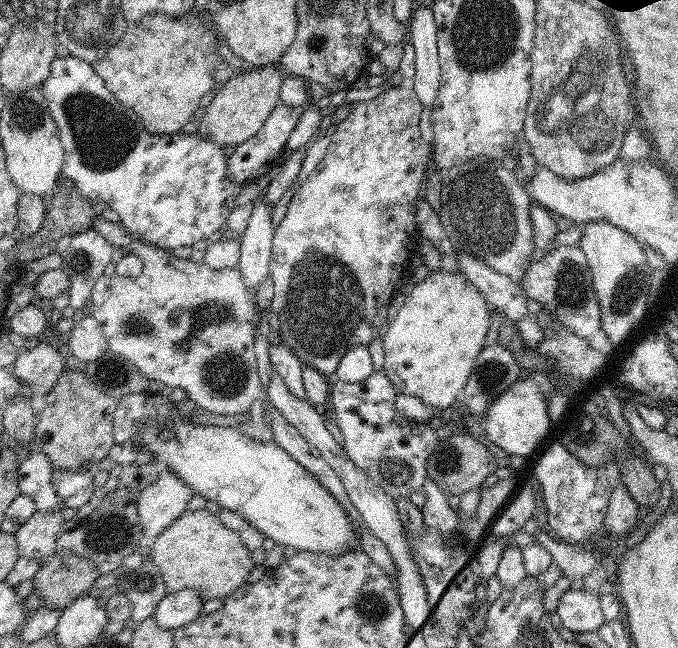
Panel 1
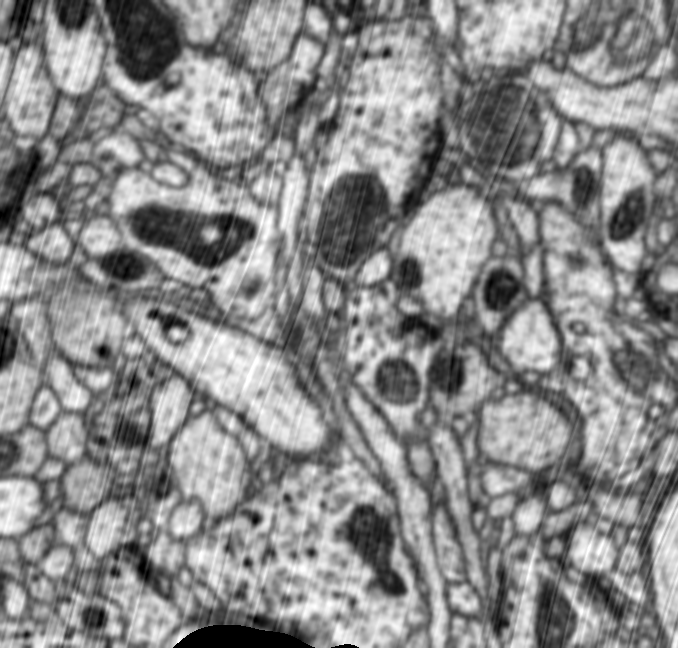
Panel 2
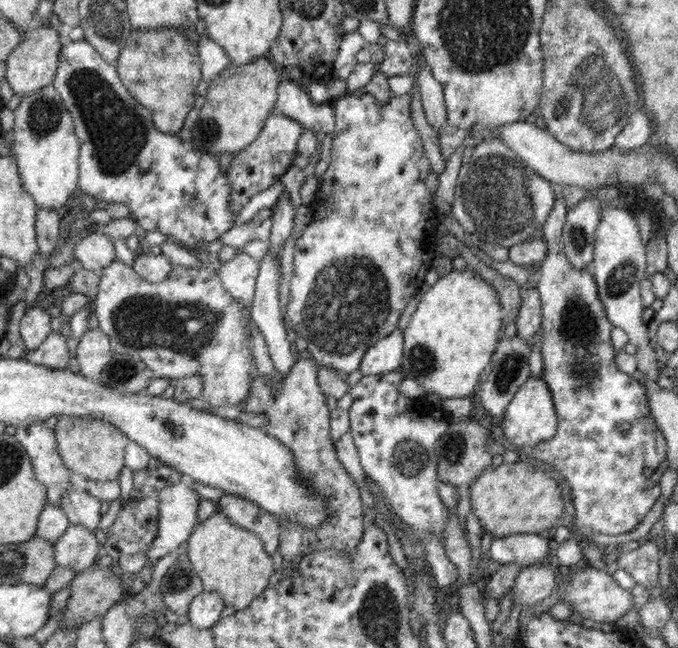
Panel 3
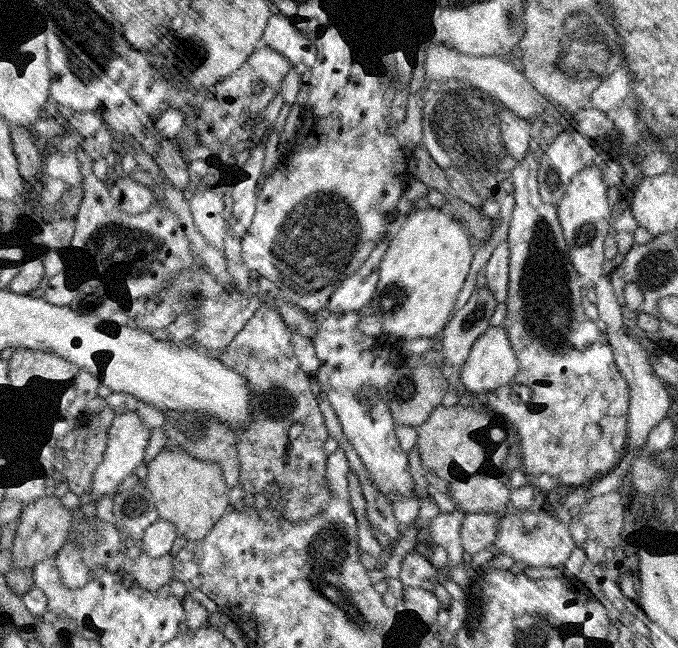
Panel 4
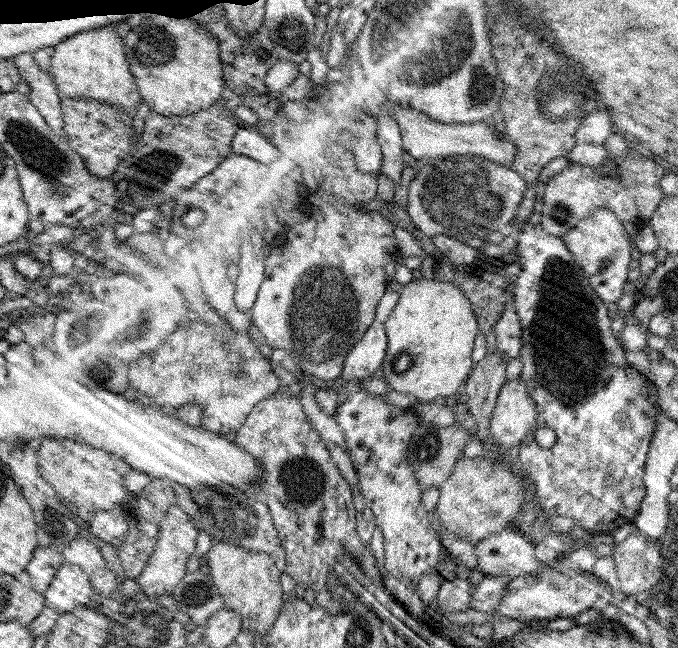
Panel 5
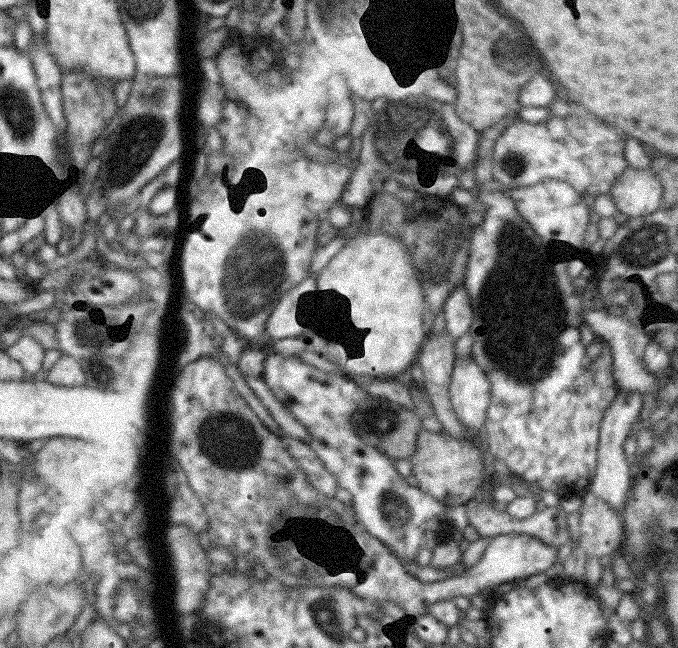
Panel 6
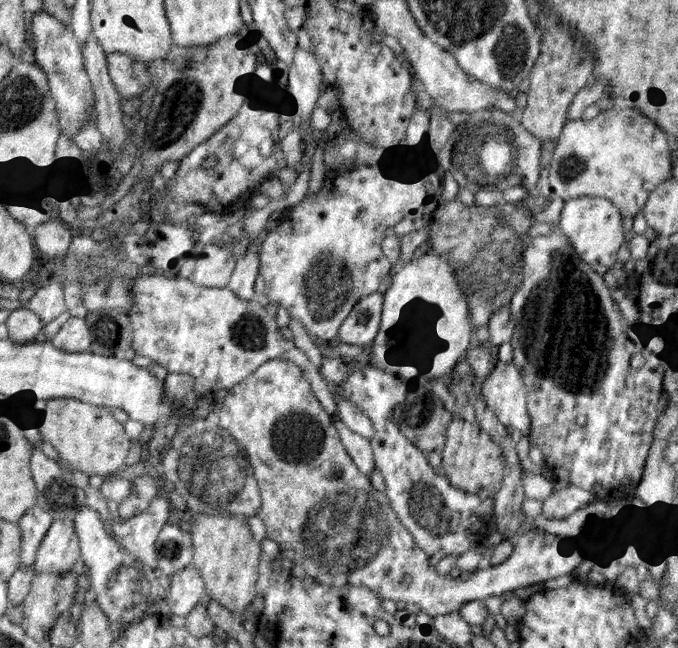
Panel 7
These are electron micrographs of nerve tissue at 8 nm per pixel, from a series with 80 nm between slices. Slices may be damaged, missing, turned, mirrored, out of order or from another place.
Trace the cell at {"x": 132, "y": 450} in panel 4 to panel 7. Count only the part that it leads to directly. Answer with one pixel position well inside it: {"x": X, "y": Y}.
{"x": 138, "y": 535}

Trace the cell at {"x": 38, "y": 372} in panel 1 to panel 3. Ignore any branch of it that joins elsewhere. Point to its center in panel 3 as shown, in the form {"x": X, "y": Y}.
{"x": 53, "y": 354}

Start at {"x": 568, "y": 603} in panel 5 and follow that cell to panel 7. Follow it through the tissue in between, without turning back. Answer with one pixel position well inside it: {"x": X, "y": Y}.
{"x": 323, "y": 512}

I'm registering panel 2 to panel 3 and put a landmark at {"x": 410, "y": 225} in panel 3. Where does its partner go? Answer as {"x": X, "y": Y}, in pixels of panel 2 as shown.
{"x": 414, "y": 146}

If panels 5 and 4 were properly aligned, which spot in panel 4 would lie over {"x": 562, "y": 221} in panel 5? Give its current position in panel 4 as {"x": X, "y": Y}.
{"x": 556, "y": 183}

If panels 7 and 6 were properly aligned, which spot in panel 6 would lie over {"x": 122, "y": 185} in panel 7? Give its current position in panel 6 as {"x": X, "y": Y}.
{"x": 74, "y": 240}

